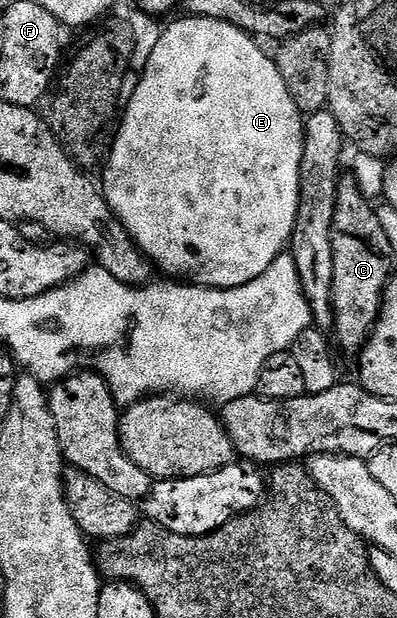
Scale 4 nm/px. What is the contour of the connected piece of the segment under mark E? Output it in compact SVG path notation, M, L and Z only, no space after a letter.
M181 16L181 21L176 21L160 38L156 41L156 46L152 49L152 54L148 57L148 62L144 65L144 74L140 77L140 82L136 85L136 90L132 93L132 98L127 98L126 104L122 109L122 116L118 121L118 128L114 133L114 140L110 145L110 152L106 157L104 169L104 181L102 180L102 192L104 198L108 200L108 206L116 212L116 217L124 226L130 236L136 240L136 245L148 256L149 261L157 270L160 269L164 273L169 273L169 278L179 279L184 283L194 285L205 285L207 289L233 289L234 287L242 287L246 283L250 283L254 279L258 279L258 275L262 275L262 271L266 271L266 267L270 267L270 263L274 263L274 259L278 254L285 252L286 246L292 240L292 232L294 231L294 223L298 215L298 199L300 198L300 164L302 163L302 147L304 146L304 117L300 112L300 108L294 103L294 99L290 99L290 91L286 91L286 83L282 79L282 75L278 71L275 60L271 56L268 57L259 49L257 38L243 33L238 27L230 27L230 23L218 23L214 19L202 19L201 17Z

